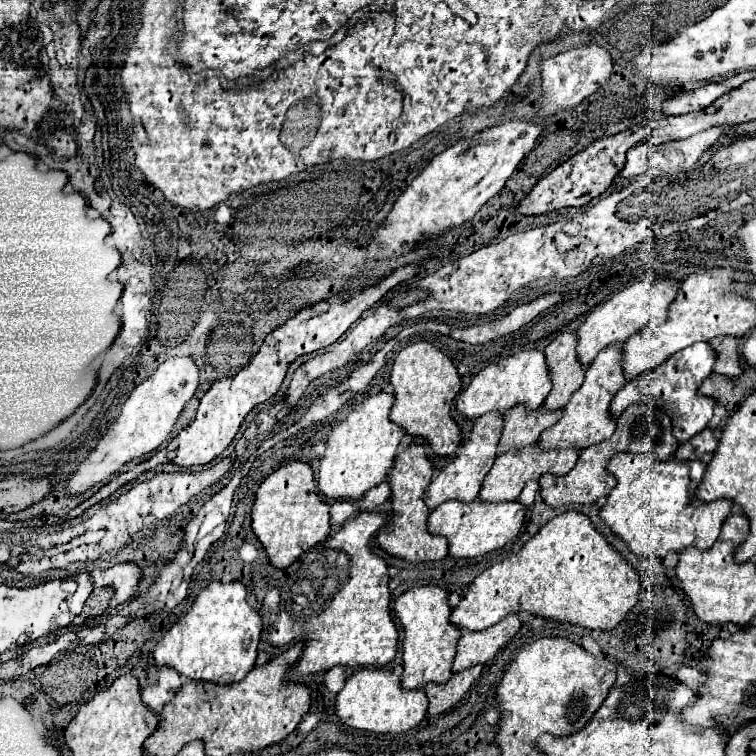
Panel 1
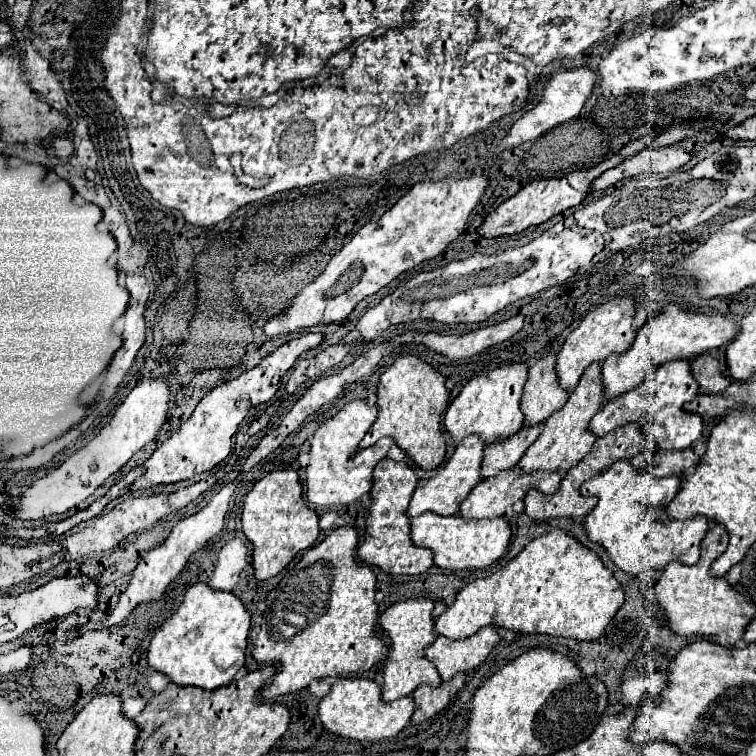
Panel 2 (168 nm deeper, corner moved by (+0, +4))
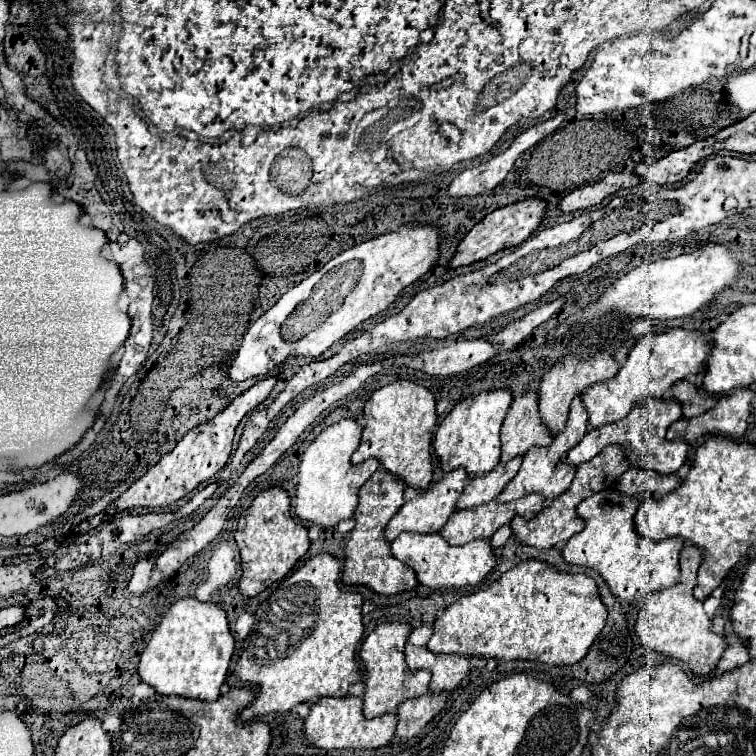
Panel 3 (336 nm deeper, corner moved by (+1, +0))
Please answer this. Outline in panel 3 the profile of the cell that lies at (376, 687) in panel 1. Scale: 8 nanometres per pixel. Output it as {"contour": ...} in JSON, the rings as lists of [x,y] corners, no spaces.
{"contour":[[[324,696],[320,698],[308,718],[304,720],[304,732],[306,738],[324,750],[332,748],[380,748],[388,746],[390,740],[396,734],[396,714],[384,714],[378,718],[366,718],[362,712],[362,698],[360,696],[342,696],[342,698],[332,698]]]}

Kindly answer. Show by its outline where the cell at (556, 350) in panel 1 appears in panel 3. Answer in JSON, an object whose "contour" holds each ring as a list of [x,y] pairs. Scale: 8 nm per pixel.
{"contour":[[[530,390],[516,396],[502,424],[502,462],[526,454],[534,444],[548,446],[552,440],[550,428],[540,420],[538,392]]]}

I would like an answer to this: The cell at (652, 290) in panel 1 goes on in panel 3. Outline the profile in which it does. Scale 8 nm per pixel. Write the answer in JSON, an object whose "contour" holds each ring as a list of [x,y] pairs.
{"contour":[[[604,348],[604,350],[596,350],[592,356],[588,358],[576,358],[574,354],[568,354],[568,356],[562,356],[542,378],[540,382],[540,388],[538,388],[538,396],[540,396],[540,416],[542,420],[548,424],[548,428],[558,434],[564,424],[566,424],[566,418],[568,418],[568,408],[570,408],[570,402],[576,394],[580,394],[584,388],[596,384],[596,382],[602,382],[602,380],[608,380],[612,378],[616,372],[620,370],[620,364],[616,362],[616,356],[612,350]]]}

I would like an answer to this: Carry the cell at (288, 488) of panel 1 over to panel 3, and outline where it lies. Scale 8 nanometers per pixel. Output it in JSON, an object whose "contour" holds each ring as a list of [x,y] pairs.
{"contour":[[[272,486],[258,492],[250,508],[240,516],[234,538],[242,558],[240,592],[244,596],[256,596],[276,580],[284,578],[294,568],[294,564],[308,552],[308,528],[292,516],[290,508],[290,494],[280,486]]]}

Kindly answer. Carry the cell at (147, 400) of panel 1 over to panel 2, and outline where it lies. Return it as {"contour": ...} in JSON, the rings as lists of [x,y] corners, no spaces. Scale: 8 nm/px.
{"contour":[[[143,380],[127,396],[127,400],[117,408],[111,422],[91,440],[85,448],[69,456],[59,468],[51,470],[47,476],[33,482],[21,500],[13,506],[17,520],[41,520],[53,514],[63,514],[83,502],[95,492],[109,476],[119,472],[131,456],[143,446],[155,442],[161,424],[167,418],[169,408],[169,386],[167,380]]]}

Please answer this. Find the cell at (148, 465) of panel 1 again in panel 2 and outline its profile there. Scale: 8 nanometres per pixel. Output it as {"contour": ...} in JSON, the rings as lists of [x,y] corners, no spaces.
{"contour":[[[303,334],[277,348],[273,354],[261,360],[257,368],[247,370],[239,378],[225,382],[215,390],[211,390],[207,396],[203,396],[197,408],[193,410],[191,418],[183,422],[181,428],[165,444],[161,444],[145,464],[132,469],[135,470],[135,490],[191,480],[195,474],[207,472],[213,466],[217,466],[221,460],[225,460],[227,454],[231,452],[231,438],[237,432],[241,420],[247,416],[247,412],[263,402],[269,402],[279,390],[281,376],[293,366],[293,362],[301,354],[319,346],[321,342],[323,342],[321,334]]]}

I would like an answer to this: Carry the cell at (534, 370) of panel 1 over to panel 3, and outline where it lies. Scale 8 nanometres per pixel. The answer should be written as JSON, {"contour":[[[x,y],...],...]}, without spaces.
{"contour":[[[500,388],[482,392],[478,396],[468,396],[450,410],[450,414],[440,422],[434,436],[434,450],[442,462],[444,472],[464,466],[470,476],[478,476],[490,472],[500,462],[500,428],[512,400],[512,390]]]}

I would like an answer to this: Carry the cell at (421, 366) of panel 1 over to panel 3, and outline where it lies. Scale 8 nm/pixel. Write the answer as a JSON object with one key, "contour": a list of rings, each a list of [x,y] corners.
{"contour":[[[400,378],[382,386],[366,400],[364,416],[366,426],[362,432],[362,442],[352,456],[352,464],[364,462],[366,458],[378,458],[388,472],[402,478],[408,486],[422,490],[428,488],[434,474],[430,444],[438,422],[434,394],[412,380]]]}

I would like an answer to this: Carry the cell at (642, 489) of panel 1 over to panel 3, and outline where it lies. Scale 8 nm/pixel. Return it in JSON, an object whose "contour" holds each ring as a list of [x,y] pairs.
{"contour":[[[608,488],[582,500],[576,508],[578,516],[586,520],[582,532],[572,536],[564,546],[562,554],[572,564],[582,564],[598,570],[602,578],[608,582],[612,594],[616,594],[624,602],[644,600],[652,592],[674,586],[680,578],[680,552],[684,548],[684,540],[680,536],[652,542],[646,536],[636,532],[634,512],[638,510],[642,496],[620,496],[616,488]]]}

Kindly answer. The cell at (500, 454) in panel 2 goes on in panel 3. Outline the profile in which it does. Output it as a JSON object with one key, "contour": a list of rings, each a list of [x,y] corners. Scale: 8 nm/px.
{"contour":[[[516,456],[506,464],[498,464],[492,472],[484,476],[476,476],[476,480],[468,480],[460,496],[460,502],[456,504],[456,510],[474,508],[494,500],[504,490],[504,486],[516,476],[520,464],[522,464],[522,456]]]}

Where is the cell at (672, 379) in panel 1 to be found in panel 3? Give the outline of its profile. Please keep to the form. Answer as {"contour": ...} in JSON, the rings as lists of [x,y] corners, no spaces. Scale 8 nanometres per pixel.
{"contour":[[[652,398],[646,402],[636,402],[632,412],[624,420],[588,430],[586,436],[562,456],[562,460],[578,466],[578,464],[594,458],[602,448],[606,448],[610,444],[620,444],[624,448],[626,458],[632,462],[632,466],[654,470],[658,474],[672,474],[686,462],[688,448],[690,448],[690,444],[686,440],[668,440],[666,438],[668,426],[674,420],[678,420],[680,416],[682,416],[680,402],[676,402],[672,398]]]}

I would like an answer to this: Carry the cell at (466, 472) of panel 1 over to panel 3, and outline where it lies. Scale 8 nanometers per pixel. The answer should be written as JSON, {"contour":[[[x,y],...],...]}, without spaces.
{"contour":[[[456,468],[456,472],[444,474],[444,478],[440,482],[436,482],[430,488],[426,488],[416,498],[408,500],[396,512],[396,516],[388,522],[388,526],[386,526],[386,538],[394,540],[400,532],[440,532],[444,528],[444,524],[448,522],[448,518],[454,514],[456,502],[460,500],[460,494],[464,490],[466,480],[468,480],[468,472],[464,472],[464,468]]]}

